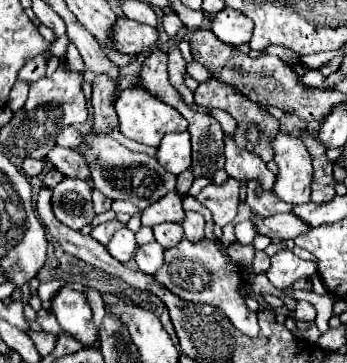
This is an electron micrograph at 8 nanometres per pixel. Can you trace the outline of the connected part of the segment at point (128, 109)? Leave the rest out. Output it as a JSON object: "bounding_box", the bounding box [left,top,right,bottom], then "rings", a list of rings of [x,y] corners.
{"bounding_box":[114,86,188,148],"rings":[[[132,86],[132,88],[122,90],[118,94],[118,98],[114,100],[114,108],[116,108],[118,120],[120,120],[120,132],[126,138],[136,140],[136,142],[146,144],[146,146],[152,146],[152,148],[158,148],[164,134],[168,134],[168,132],[184,132],[186,126],[188,126],[184,116],[176,108],[164,104],[162,100],[158,100],[156,96],[152,96],[150,92],[146,92],[140,86]]]}

